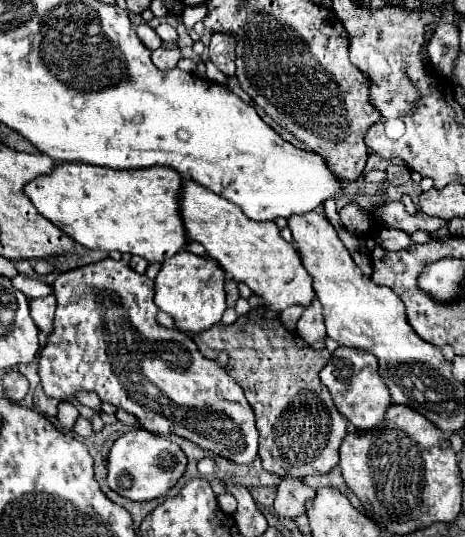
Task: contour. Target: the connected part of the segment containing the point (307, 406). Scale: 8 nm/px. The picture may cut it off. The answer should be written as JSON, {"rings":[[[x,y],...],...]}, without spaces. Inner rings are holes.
{"rings":[[[263,307],[251,309],[247,315],[239,317],[233,325],[213,325],[209,331],[201,331],[193,337],[199,351],[208,359],[217,359],[222,351],[229,353],[227,373],[241,385],[249,405],[253,407],[255,425],[259,431],[259,457],[263,459],[263,469],[279,477],[297,477],[329,473],[339,463],[339,445],[345,437],[347,419],[333,405],[329,389],[319,381],[319,371],[327,365],[331,353],[327,349],[317,351],[293,333],[287,331],[279,319],[265,321]]]}

